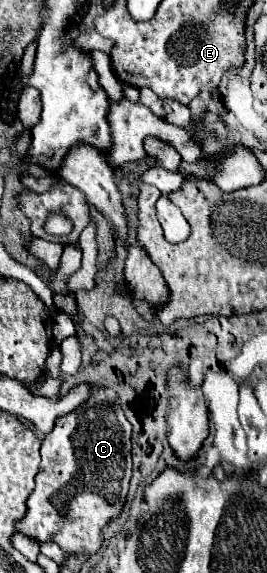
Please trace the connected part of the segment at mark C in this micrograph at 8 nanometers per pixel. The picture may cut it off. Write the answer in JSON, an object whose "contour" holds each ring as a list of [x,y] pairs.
{"contour":[[[100,388],[100,392],[94,398],[86,400],[74,412],[60,416],[56,420],[54,430],[42,440],[42,464],[36,476],[36,488],[26,500],[26,514],[16,522],[16,532],[40,544],[54,541],[70,556],[82,556],[82,552],[96,554],[104,540],[104,528],[122,514],[122,508],[126,504],[128,486],[132,478],[130,434],[132,426],[126,420],[114,390]]]}

